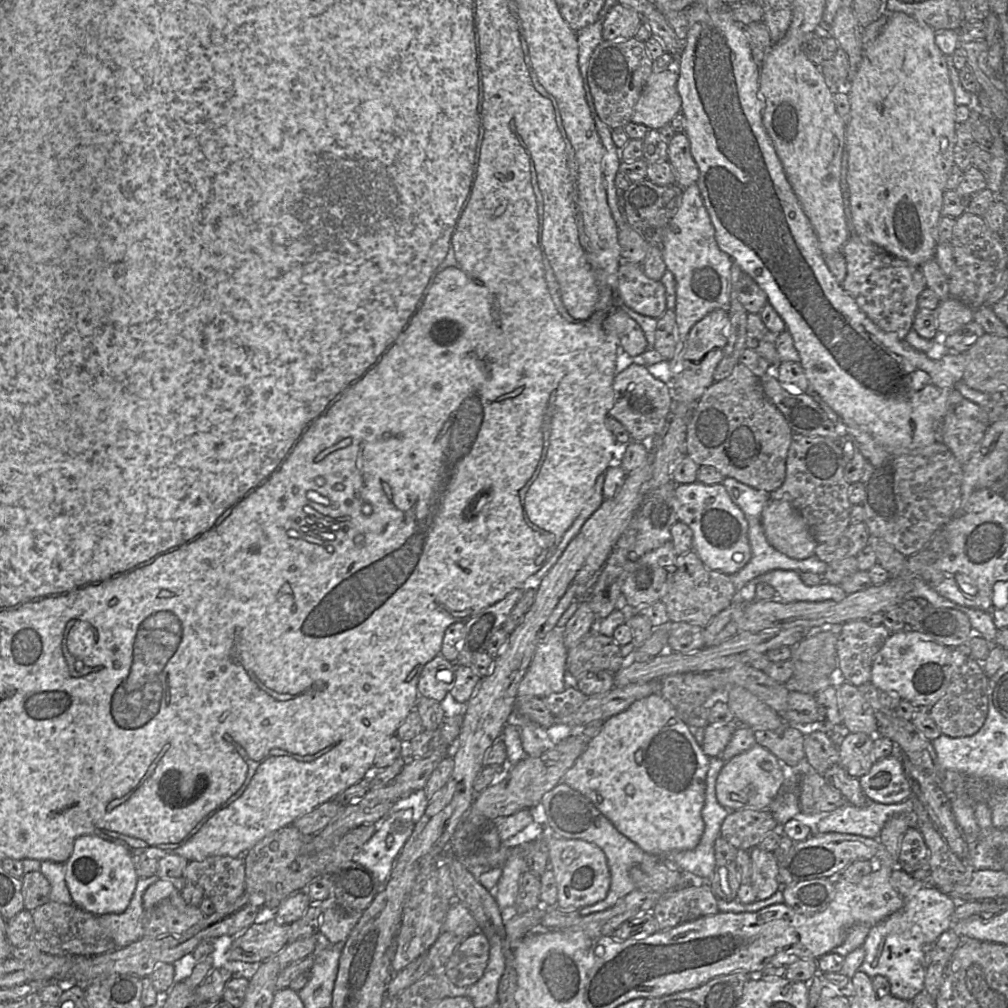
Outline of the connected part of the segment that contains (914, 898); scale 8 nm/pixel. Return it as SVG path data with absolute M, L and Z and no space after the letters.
M919 885L913 893L904 897L903 906L883 921L869 925L858 923L847 933L843 944L834 952L845 957L863 947L865 956L858 970L870 978L884 976L890 983L890 994L911 1001L924 989L926 949L932 947L940 935L951 928L951 916L959 902L929 885Z

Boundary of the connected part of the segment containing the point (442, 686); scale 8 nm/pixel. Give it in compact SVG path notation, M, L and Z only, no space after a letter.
M441 654L428 661L424 665L418 680L419 696L431 698L440 703L446 694L451 692L454 682L445 683L439 681L436 674L441 670L456 670L457 666L455 662L448 661Z

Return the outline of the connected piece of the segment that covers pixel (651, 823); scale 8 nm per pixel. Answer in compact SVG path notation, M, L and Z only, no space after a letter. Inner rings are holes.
M652 694L635 701L628 709L604 721L601 731L588 743L586 750L576 760L575 764L565 773L563 783L588 798L595 808L601 812L614 827L644 852L664 857L672 851L693 850L700 842L704 832L704 822L701 811L705 800L706 776L710 758L701 749L691 735L688 725L684 723L676 709L665 700L661 694Z

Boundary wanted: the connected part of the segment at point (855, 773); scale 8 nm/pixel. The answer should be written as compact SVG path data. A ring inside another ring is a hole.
M845 732L838 745L838 765L850 776L859 778L873 764L873 736Z

